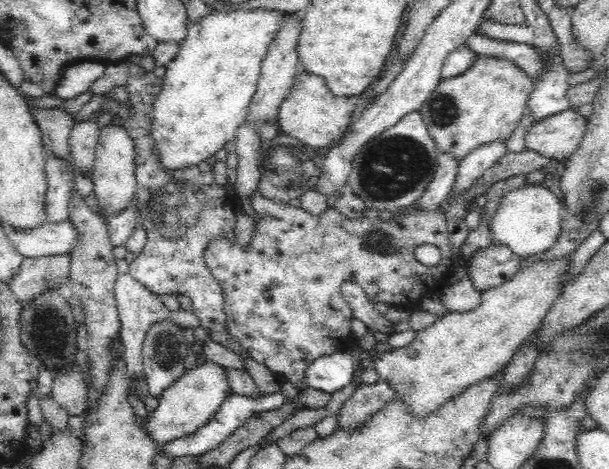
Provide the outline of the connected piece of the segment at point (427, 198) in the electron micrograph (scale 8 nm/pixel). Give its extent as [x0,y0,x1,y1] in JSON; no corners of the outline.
[411,150,459,210]

